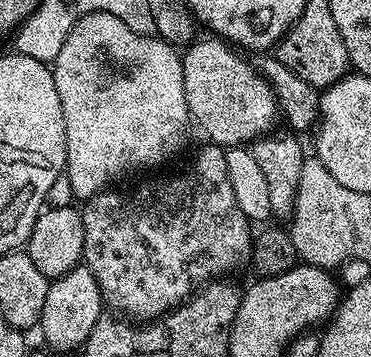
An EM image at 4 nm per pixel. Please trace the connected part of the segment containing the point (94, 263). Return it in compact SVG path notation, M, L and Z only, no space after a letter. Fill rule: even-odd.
M206 145L206 148L204 148L203 151L200 152L199 155L196 156L195 159L183 169L183 171L178 171L175 173L175 175L166 175L163 177L163 179L150 179L147 181L147 183L142 183L139 185L139 187L132 188L131 191L114 191L118 189L107 189L101 191L99 195L92 196L85 206L81 208L82 220L84 221L84 265L89 268L89 270L93 273L93 276L96 277L96 283L100 285L100 293L102 294L103 304L105 304L107 308L113 309L115 312L121 313L123 316L129 317L134 321L153 321L160 319L166 314L167 311L172 311L174 308L179 307L181 303L185 303L191 295L195 294L195 292L197 292L199 289L205 287L207 283L221 280L223 277L229 276L226 275L229 273L229 271L238 271L242 266L246 267L247 264L251 262L250 250L254 244L252 230L250 231L250 223L248 220L246 220L246 215L244 212L242 212L241 205L238 204L238 195L236 192L234 192L233 181L230 180L230 163L228 160L226 160L226 155L227 152L223 150L223 148L217 145Z

